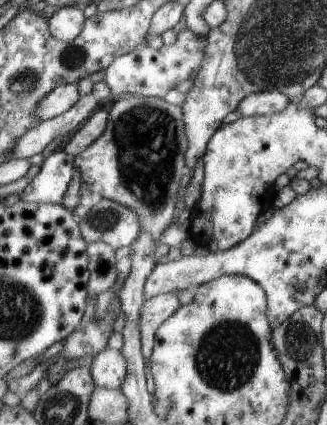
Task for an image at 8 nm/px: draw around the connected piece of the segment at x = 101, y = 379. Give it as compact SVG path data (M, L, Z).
M106 346L93 356L89 369L94 386L118 389L125 375L125 358L120 351Z

